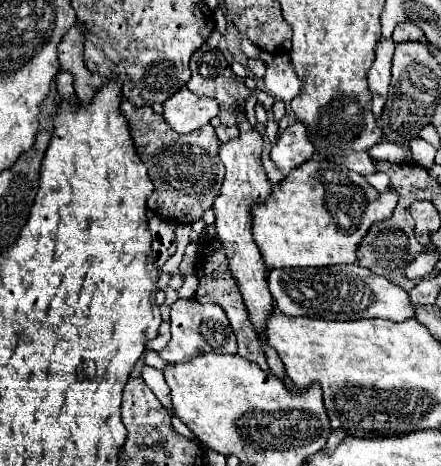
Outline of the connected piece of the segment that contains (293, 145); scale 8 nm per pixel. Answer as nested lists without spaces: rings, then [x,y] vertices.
[[[294,123],[278,135],[270,159],[284,175],[288,175],[292,169],[306,163],[312,155],[314,155],[314,145],[306,135],[306,127],[302,123]]]

